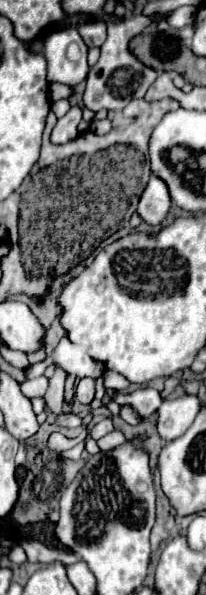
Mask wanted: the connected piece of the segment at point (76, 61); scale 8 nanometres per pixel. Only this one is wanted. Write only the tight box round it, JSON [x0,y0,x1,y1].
[44,29,88,87]

